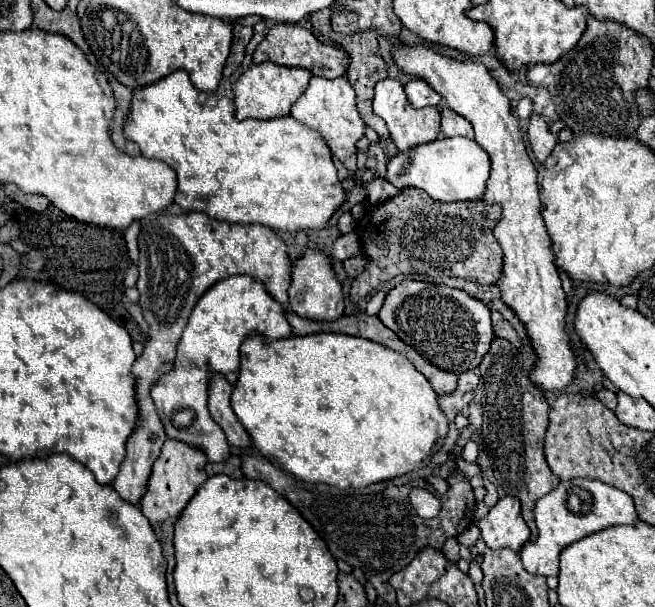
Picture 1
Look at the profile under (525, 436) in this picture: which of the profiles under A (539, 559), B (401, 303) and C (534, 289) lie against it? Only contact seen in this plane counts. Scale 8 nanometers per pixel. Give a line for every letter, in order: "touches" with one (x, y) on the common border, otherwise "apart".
A: touches (534, 509)
B: touches (485, 354)
C: touches (534, 385)

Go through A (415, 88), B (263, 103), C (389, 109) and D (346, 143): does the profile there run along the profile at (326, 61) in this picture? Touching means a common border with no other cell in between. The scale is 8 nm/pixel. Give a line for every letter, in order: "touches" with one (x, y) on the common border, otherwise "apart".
A: apart
B: touches (285, 65)
C: apart
D: touches (328, 77)

